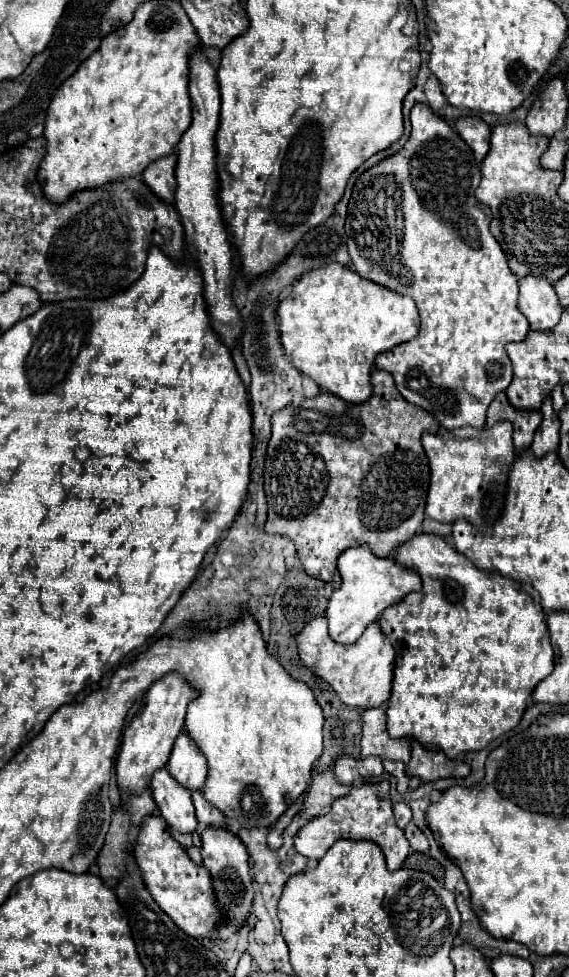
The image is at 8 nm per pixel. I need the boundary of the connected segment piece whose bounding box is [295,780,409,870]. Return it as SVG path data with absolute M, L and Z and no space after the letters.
M381 780L375 784L363 784L363 786L353 786L347 796L341 796L333 802L333 808L329 814L323 818L315 818L315 822L309 822L303 826L303 830L297 832L295 836L295 850L309 858L309 860L321 860L325 852L333 846L333 842L341 838L351 838L351 840L371 840L381 846L387 868L389 870L399 870L409 856L409 842L403 834L401 828L397 828L393 810L391 810L391 798L389 798L389 782Z

